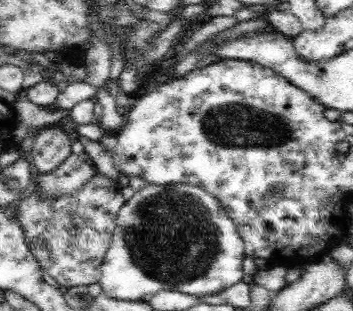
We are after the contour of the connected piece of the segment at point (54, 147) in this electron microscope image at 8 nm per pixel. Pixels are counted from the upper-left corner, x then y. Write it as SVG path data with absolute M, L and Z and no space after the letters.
M50 124L41 128L32 142L34 172L50 172L60 166L73 153L72 142L59 125Z

